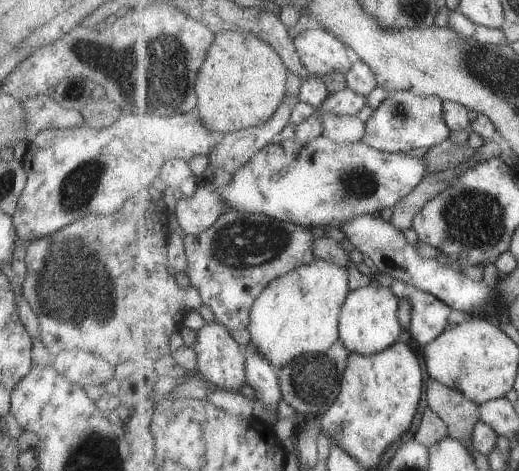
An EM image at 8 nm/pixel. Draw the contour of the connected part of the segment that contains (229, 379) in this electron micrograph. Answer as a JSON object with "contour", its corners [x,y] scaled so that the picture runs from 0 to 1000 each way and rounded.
{"contour":[[[397,686],[397,690],[382,703],[382,718],[376,726],[383,745],[383,781],[380,790],[403,805],[407,817],[416,824],[439,828],[449,834],[464,834],[462,828],[478,815],[478,769],[476,737],[461,730],[434,686]]]}

